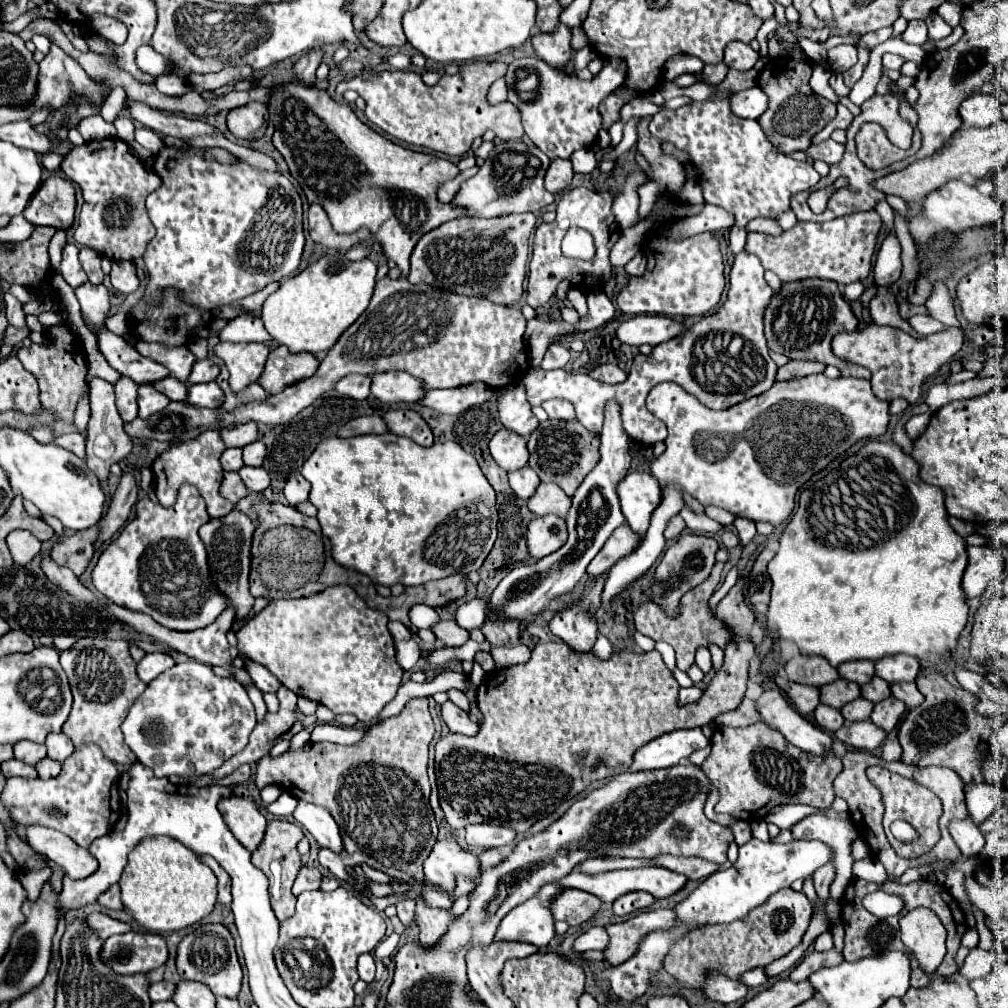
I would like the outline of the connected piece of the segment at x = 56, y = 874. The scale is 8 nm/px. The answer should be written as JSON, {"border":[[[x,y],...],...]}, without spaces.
{"border":[[[42,856],[42,860],[46,862],[46,866],[48,866],[48,868],[52,868],[52,876],[50,876],[50,886],[52,886],[52,890],[56,890],[56,894],[60,894],[64,872],[62,872],[58,866],[52,866],[52,862],[48,862],[48,858],[44,858],[44,856]]]}

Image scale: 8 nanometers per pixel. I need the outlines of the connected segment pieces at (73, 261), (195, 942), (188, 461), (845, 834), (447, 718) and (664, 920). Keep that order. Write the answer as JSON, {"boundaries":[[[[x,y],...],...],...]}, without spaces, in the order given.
{"boundaries":[[[[66,244],[64,246],[64,254],[62,254],[62,270],[60,274],[64,276],[64,280],[72,286],[72,288],[78,288],[80,284],[88,282],[86,278],[86,272],[78,260],[78,246],[74,244]]],[[[204,924],[194,928],[196,934],[186,934],[178,944],[176,970],[182,980],[196,980],[206,984],[214,996],[236,998],[242,986],[242,968],[234,950],[234,938],[224,924]]],[[[208,430],[208,432],[202,432],[196,440],[176,444],[168,452],[164,452],[152,464],[152,472],[154,472],[154,478],[156,478],[156,496],[158,496],[160,504],[172,506],[176,502],[178,488],[184,482],[188,482],[188,484],[192,484],[200,490],[202,498],[206,500],[210,518],[220,518],[220,516],[226,516],[228,512],[232,512],[234,504],[220,496],[220,482],[222,482],[222,476],[224,476],[224,470],[220,466],[220,454],[224,450],[226,450],[226,444],[222,442],[220,434],[216,430]]],[[[822,812],[810,814],[798,824],[792,826],[792,838],[800,840],[822,840],[824,844],[834,848],[834,870],[836,878],[830,884],[830,896],[834,900],[840,900],[848,884],[852,882],[852,842],[860,836],[856,826],[848,820],[838,820],[838,818],[828,818]]],[[[450,700],[442,706],[442,720],[450,728],[450,732],[458,732],[464,736],[476,736],[480,730],[478,724],[472,722],[468,718],[468,714],[464,710],[460,710],[456,704],[452,704]]],[[[654,910],[654,912],[642,912],[622,924],[608,924],[606,932],[610,936],[610,946],[606,948],[606,960],[612,966],[618,966],[624,962],[624,958],[630,958],[636,950],[636,942],[644,938],[644,934],[650,934],[652,930],[664,930],[664,926],[672,926],[676,922],[674,910]]]]}

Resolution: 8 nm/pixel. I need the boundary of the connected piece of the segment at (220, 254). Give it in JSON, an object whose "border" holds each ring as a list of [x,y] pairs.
{"border":[[[164,146],[154,158],[152,170],[160,176],[162,184],[146,198],[148,216],[156,228],[156,236],[144,252],[148,272],[144,302],[160,304],[164,290],[174,288],[184,302],[190,302],[190,306],[214,310],[236,304],[244,296],[266,288],[270,282],[282,282],[298,268],[304,250],[302,200],[288,178],[280,172],[254,168],[240,158],[232,164],[206,160],[204,150],[200,148]]]}

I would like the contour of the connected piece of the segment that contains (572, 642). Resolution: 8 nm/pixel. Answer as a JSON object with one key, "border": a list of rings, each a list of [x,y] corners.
{"border":[[[606,574],[596,580],[592,590],[582,598],[582,602],[576,608],[558,612],[550,620],[550,630],[554,632],[554,636],[562,638],[564,644],[568,644],[568,648],[572,648],[574,652],[588,652],[596,642],[596,622],[588,616],[588,610],[598,610],[604,580]]]}

